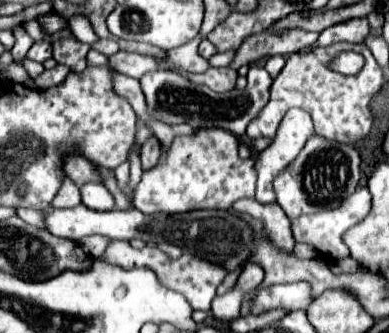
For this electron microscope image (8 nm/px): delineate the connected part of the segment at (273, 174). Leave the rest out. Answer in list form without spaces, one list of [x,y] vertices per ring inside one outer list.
[[[289,109],[277,129],[275,139],[267,149],[263,149],[255,159],[257,169],[257,191],[255,199],[259,203],[277,203],[277,195],[273,193],[273,181],[277,179],[277,173],[301,153],[305,147],[305,141],[313,135],[313,121],[309,113],[301,109]]]

